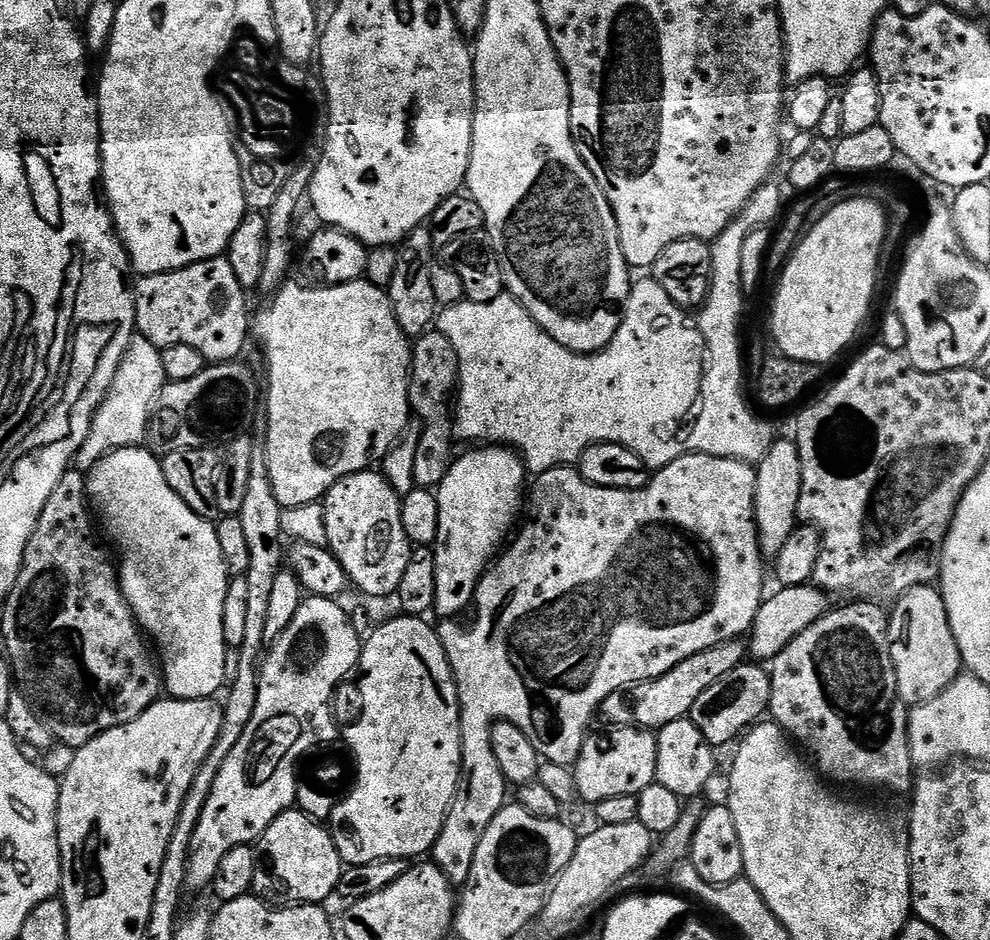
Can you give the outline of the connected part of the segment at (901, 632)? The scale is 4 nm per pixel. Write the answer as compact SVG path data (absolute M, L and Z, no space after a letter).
M935 587L913 588L895 604L888 621L888 645L898 678L900 701L909 706L926 704L938 698L962 674L958 642L954 642L950 630L944 597Z

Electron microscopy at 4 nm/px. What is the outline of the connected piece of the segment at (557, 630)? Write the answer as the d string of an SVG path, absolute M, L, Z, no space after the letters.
M685 456L659 469L649 479L647 487L641 492L607 492L587 484L578 474L564 476L553 484L548 484L536 496L532 509L528 512L528 521L520 533L515 533L516 541L508 553L505 551L485 572L476 587L476 621L472 628L463 628L460 622L444 622L439 625L440 641L446 650L446 658L452 667L454 682L458 686L460 703L460 729L462 730L462 787L456 793L452 808L444 820L442 830L436 839L436 845L430 853L431 863L436 864L446 874L454 886L468 883L470 870L474 866L474 854L478 854L478 844L482 834L509 799L510 785L502 770L498 770L498 758L494 758L492 745L492 727L501 721L513 724L534 742L538 754L545 761L571 769L575 765L584 741L589 735L588 723L599 713L604 700L616 692L624 692L637 684L656 680L674 670L682 662L702 654L719 644L743 637L751 633L752 624L760 605L766 599L764 592L764 563L766 557L760 551L760 531L756 529L756 473L747 463L740 460L721 460L714 456Z

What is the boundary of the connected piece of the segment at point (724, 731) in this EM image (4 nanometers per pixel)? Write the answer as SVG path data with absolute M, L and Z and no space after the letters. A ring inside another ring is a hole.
M745 662L734 669L726 678L722 678L698 698L692 707L690 719L698 730L710 742L712 747L720 750L723 744L739 741L761 719L760 716L769 711L768 703L772 697L772 677L767 671L760 668L756 662ZM752 663L752 664L751 664ZM760 716L760 717L759 717Z

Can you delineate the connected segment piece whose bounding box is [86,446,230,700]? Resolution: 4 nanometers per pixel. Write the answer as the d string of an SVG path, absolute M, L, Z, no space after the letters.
M133 446L109 452L97 464L92 465L86 476L86 483L88 486L88 498L95 515L98 517L99 523L100 520L104 523L104 528L108 531L108 536L112 539L113 546L120 551L120 560L118 556L120 589L130 606L132 617L136 619L136 623L140 625L140 631L151 641L154 648L154 643L156 643L157 649L155 648L155 651L158 653L158 664L162 669L162 684L166 689L167 695L174 700L207 700L215 697L217 695L215 692L220 687L222 687L221 689L225 687L226 677L230 672L230 660L228 664L230 649L222 634L222 616L226 606L226 594L228 593L230 577L226 570L226 562L222 558L222 546L218 543L218 534L215 527L209 521L203 520L198 514L194 514L190 510L190 506L186 506L186 502L182 502L182 498L178 498L178 494L174 494L174 490L170 490L170 486L166 482L163 463L147 447Z

